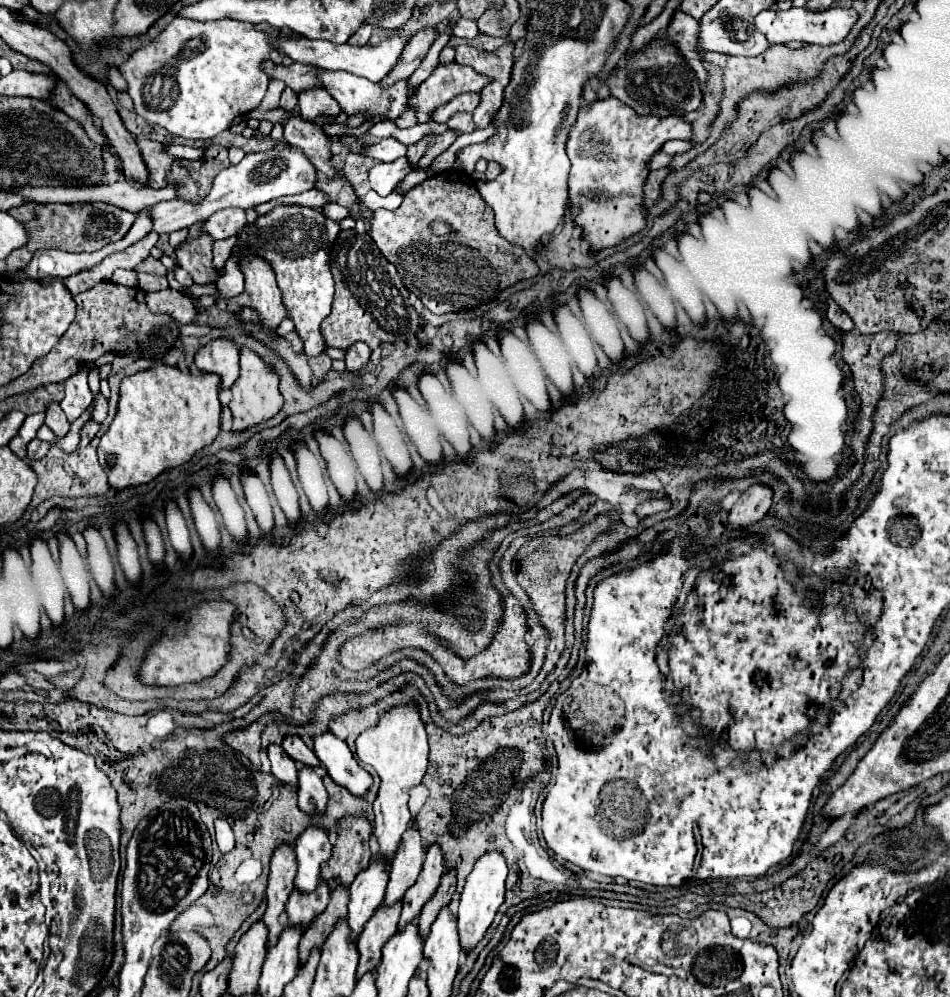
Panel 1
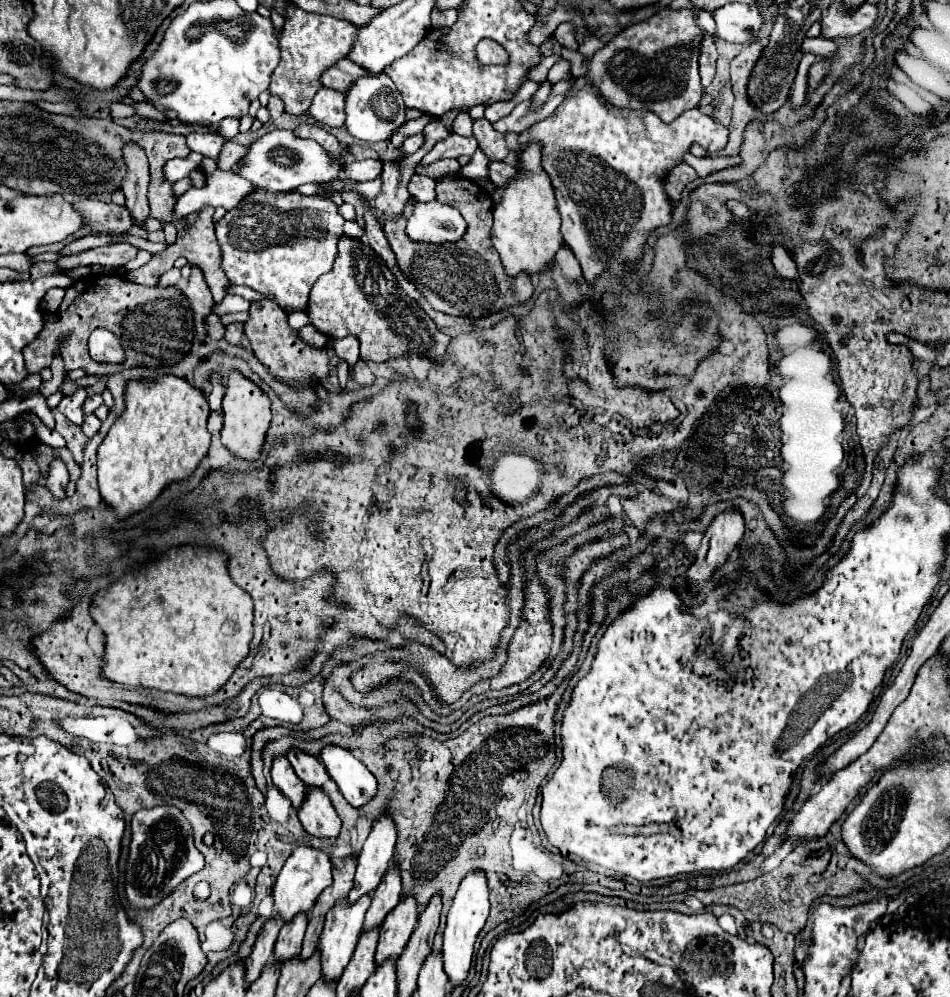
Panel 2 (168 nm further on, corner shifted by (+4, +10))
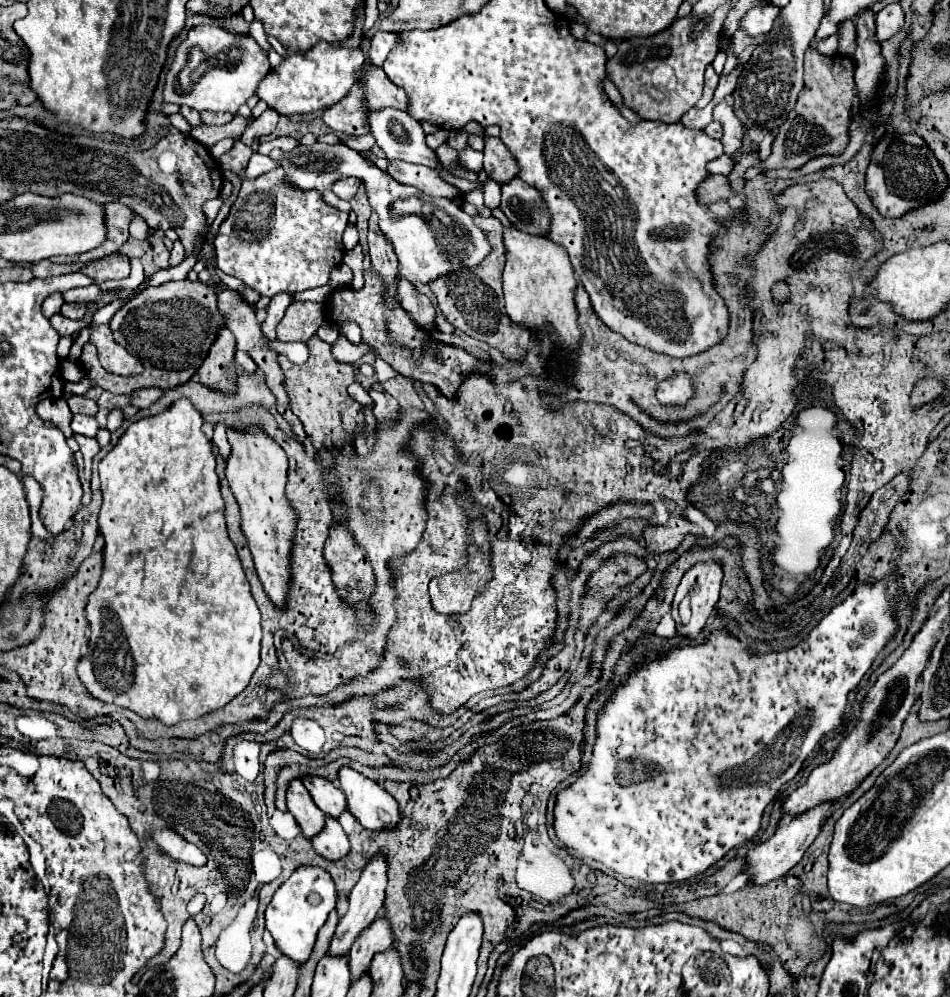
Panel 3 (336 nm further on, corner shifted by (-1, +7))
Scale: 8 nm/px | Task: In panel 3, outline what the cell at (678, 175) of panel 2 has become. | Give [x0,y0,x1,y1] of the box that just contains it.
[704,175,734,203]

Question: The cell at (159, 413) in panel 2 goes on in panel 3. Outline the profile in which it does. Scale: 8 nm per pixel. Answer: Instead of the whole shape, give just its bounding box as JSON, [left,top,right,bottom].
[78,399,260,725]

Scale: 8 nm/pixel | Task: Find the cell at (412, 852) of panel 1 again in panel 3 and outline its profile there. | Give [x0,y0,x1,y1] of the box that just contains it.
[350,917,394,979]

